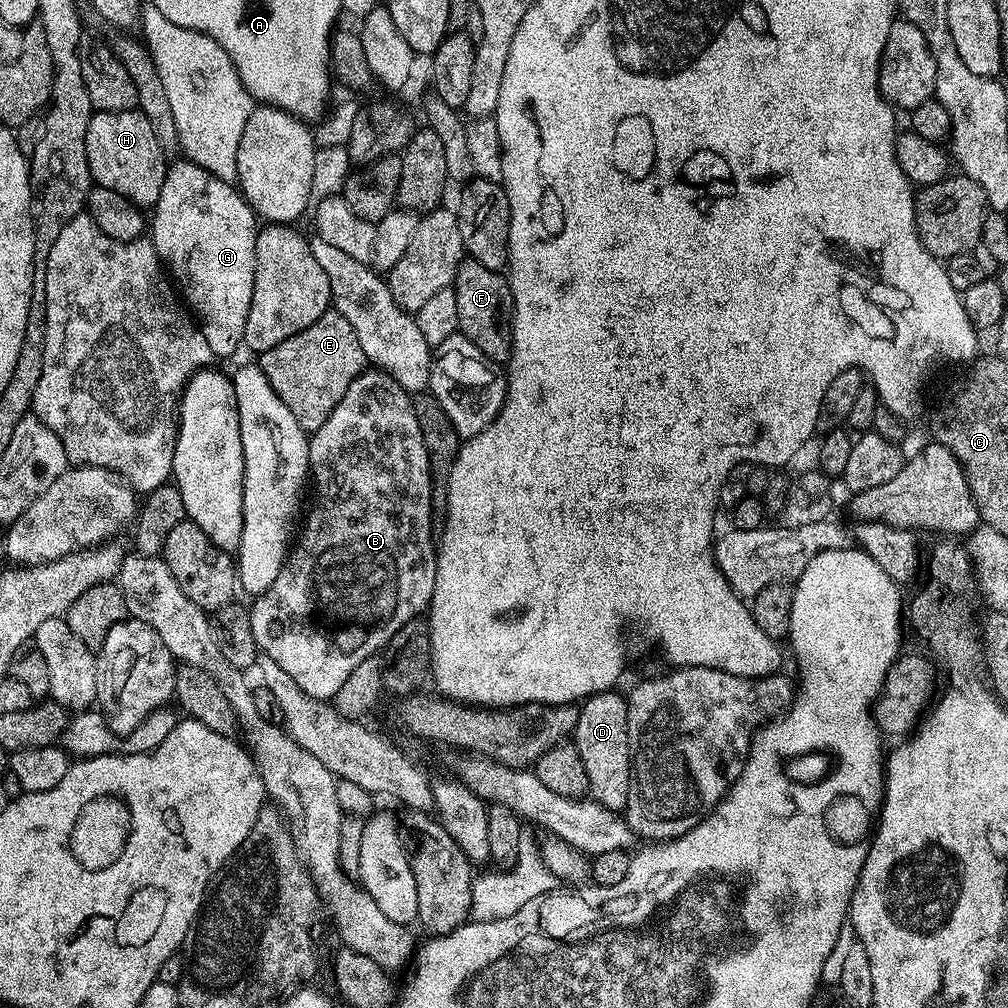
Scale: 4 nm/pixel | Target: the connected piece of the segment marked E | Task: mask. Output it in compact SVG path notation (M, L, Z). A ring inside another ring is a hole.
M335 310L324 312L314 326L306 326L306 330L294 334L294 338L286 338L286 342L278 342L278 346L259 353L258 363L270 386L274 386L274 394L290 406L290 414L298 418L298 426L309 434L326 422L334 406L342 402L342 394L350 390L350 382L366 368L354 329Z

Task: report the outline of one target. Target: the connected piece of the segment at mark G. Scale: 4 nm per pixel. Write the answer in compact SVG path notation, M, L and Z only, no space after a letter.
M180 158L165 171L162 194L152 214L152 244L170 269L183 303L194 313L213 357L241 351L256 269L258 228L248 224L254 220L251 206L233 185L191 160Z

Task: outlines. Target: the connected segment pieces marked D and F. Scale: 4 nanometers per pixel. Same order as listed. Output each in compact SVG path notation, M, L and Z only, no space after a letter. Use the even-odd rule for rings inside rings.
M616 690L599 692L583 701L583 703L579 705L580 713L578 714L578 722L576 723L576 729L572 731L570 740L571 743L575 744L578 754L581 755L582 763L586 768L586 777L589 778L588 791L591 799L597 800L602 806L606 806L606 810L623 813L628 807L628 799L630 798L630 786L632 785L632 755L630 754L630 738L628 737L628 702L623 695L620 697L618 693L619 691Z
M465 258L456 271L454 281L458 298L459 331L486 358L504 366L512 357L512 288L508 285L507 275L482 266L482 262Z

